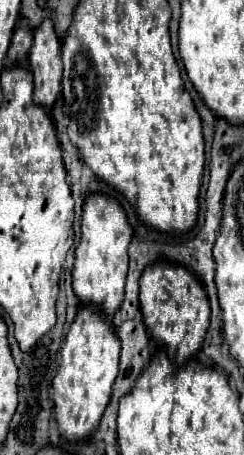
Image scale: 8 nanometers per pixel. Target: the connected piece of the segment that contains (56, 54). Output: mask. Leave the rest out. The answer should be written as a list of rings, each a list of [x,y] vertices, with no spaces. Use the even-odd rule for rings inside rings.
[[[44,19],[34,31],[30,69],[34,75],[34,101],[42,107],[52,107],[62,91],[62,59],[60,37],[56,35],[50,19]]]

